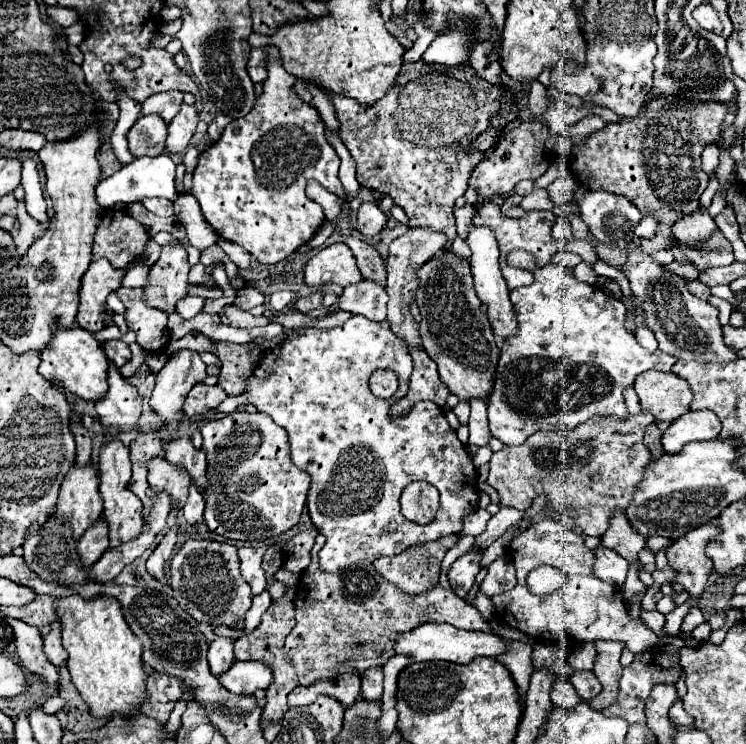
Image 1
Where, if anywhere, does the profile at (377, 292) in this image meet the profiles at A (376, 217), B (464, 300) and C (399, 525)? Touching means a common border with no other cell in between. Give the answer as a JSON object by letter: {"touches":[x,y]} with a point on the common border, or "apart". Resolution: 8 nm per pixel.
{"A":"apart","B":"apart","C":{"touches":[368,317]}}

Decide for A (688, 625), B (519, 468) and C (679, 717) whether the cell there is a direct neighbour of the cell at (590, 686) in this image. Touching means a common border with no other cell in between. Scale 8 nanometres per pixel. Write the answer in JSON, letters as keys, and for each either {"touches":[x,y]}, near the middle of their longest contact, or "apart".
{"A":"apart","B":"apart","C":"apart"}

